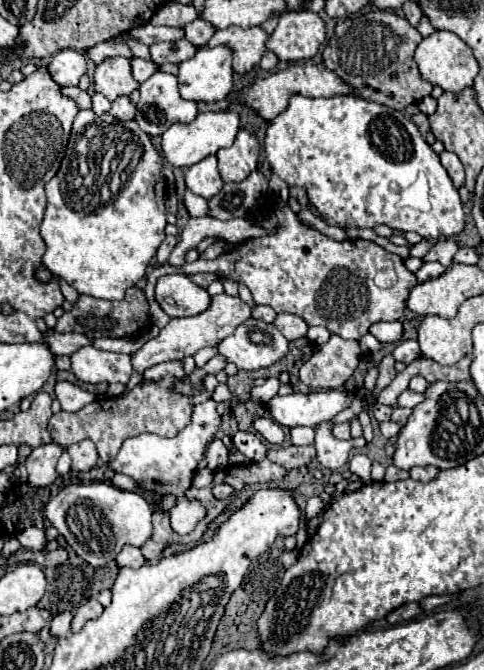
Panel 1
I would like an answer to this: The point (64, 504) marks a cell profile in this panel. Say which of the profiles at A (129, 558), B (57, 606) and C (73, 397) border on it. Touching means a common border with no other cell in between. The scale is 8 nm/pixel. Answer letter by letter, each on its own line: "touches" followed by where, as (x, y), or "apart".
A: touches (126, 544)
B: touches (88, 562)
C: apart

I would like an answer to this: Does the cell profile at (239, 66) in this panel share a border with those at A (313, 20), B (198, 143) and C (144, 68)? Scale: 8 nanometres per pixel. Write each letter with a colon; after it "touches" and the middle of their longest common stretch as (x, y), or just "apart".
A: touches (265, 42)
B: apart
C: apart

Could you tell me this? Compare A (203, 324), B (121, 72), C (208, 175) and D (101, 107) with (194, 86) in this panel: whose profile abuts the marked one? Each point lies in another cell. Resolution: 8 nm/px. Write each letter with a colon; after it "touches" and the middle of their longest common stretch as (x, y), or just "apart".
A: apart
B: apart
C: apart
D: apart

